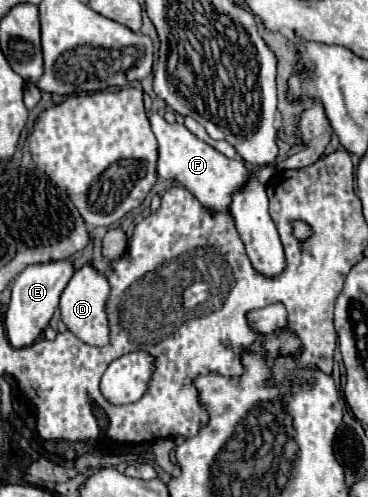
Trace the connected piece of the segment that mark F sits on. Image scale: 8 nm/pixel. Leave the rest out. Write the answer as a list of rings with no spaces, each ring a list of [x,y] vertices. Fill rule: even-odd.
[[[158,113],[150,115],[150,125],[158,139],[158,163],[156,163],[158,177],[182,183],[202,205],[206,205],[212,211],[228,211],[230,195],[238,191],[252,175],[258,175],[262,183],[268,183],[276,173],[272,167],[262,167],[260,171],[248,171],[242,161],[224,157],[220,151],[216,151],[208,143],[192,135],[182,123],[166,123],[164,117],[160,117]]]

